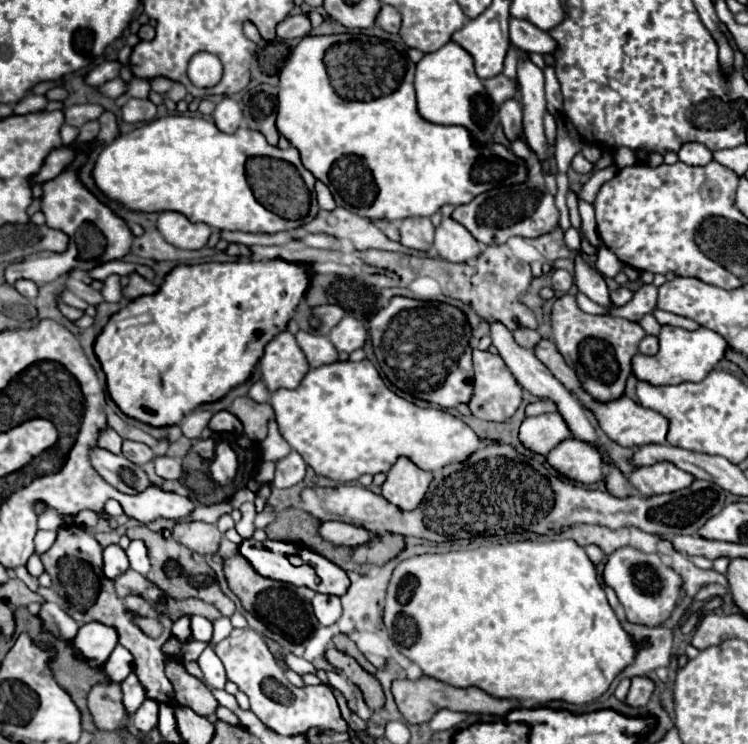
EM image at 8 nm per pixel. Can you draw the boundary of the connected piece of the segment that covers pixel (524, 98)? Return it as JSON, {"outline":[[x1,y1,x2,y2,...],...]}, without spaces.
{"outline":[[520,51,518,57,518,83,520,83,520,103,524,111,524,135,532,151,544,161,546,155,546,135,542,117,546,111,544,99,544,73,530,61,526,51]]}

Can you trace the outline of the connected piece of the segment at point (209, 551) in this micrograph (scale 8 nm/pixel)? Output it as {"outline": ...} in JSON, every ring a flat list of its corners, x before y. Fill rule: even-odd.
{"outline":[[180,521,172,529,172,537,200,555,216,555,222,541,218,527,214,523,202,521]]}

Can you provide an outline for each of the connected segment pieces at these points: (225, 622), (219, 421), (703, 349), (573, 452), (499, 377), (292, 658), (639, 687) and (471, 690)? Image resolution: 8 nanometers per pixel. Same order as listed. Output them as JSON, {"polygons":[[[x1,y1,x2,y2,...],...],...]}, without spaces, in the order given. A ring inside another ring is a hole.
{"polygons":[[[228,617,216,619,214,621,214,637,212,637,212,641,214,643,220,643,222,639,226,639,230,635,230,631,232,631,232,623,230,623]],[[218,411,218,413,214,413,214,417,210,419,208,427,214,433,234,433,234,435,242,433,242,423,230,411]],[[662,325,662,331,658,335,660,349,654,357,636,355,632,359,632,371,640,381,648,381,652,385,676,385,682,381,702,381,724,357,728,351,726,339,706,327,700,327,696,331,686,331,672,325]],[[566,439,560,445,556,445,548,453,548,463,558,469,562,475,580,481,584,485,592,485,604,479,604,459,596,445,590,445,588,441,580,439]],[[474,349,472,355,474,361,474,397,468,401,468,407,472,415,486,419,486,421,504,421,514,415,514,411,520,407,522,401,522,389,518,387,518,381,506,369,506,363,500,355,492,355,488,351]],[[286,653,284,661,286,661,286,665,288,665,292,671,296,671,298,675,316,673,316,669,314,669,314,665,312,665,310,661,306,661,306,659,302,659,302,657,296,657,296,655,292,655,292,653]],[[634,677,630,693,626,697,626,703,632,705,632,707,642,707,642,705,646,705,650,701,652,691,654,691,654,681,652,679,648,679,648,677]],[[422,677,418,681,410,681,410,679,398,679,392,683,392,693,396,699,396,705,404,717,404,721,418,725,418,723,426,723,432,719,432,715,440,709,452,709,452,711,464,711,464,713,492,713,492,715,506,715,510,709,514,709,516,705,512,701,506,699,494,699,488,693,476,689,476,687,466,687,466,689,458,689,452,687,448,683,442,683,438,679,432,677]]]}

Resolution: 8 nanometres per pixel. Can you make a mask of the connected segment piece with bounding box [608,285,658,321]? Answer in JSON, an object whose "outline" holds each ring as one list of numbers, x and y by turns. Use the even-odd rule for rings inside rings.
{"outline":[[642,285,626,305,608,311,608,315,638,321,642,315,652,313,656,309,656,297,658,297,658,289,654,285]]}

